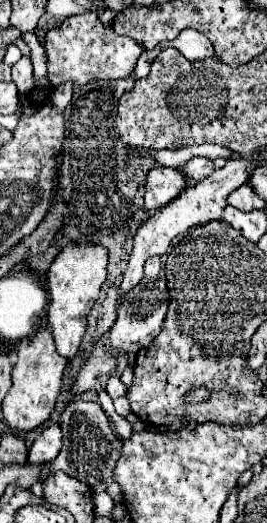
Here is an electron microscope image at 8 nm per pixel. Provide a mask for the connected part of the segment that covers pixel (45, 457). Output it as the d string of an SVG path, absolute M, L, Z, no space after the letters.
M50 425L46 427L32 443L30 451L28 451L28 463L34 465L42 465L42 463L50 463L52 459L58 457L62 447L62 433L60 433L60 425Z

